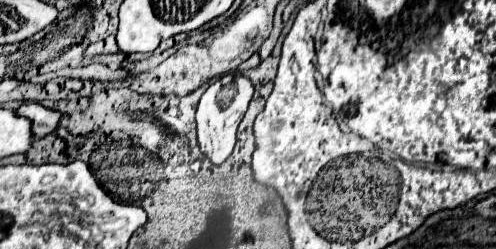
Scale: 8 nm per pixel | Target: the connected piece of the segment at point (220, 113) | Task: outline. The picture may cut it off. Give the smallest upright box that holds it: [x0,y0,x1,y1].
[196,72,254,166]

